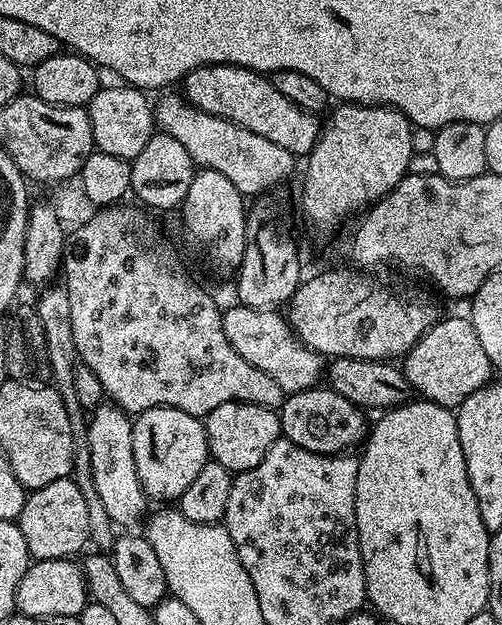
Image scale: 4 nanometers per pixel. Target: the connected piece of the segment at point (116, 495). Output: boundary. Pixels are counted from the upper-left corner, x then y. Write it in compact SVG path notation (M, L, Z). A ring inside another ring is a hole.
M101 405L91 412L88 425L88 456L92 466L92 484L113 524L120 529L132 529L146 515L144 506L150 503L138 481L138 469L134 469L134 445L132 444L132 419L127 411L115 405Z

